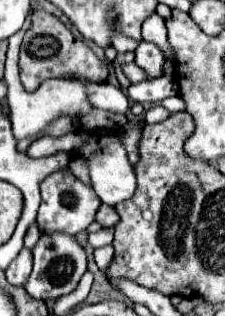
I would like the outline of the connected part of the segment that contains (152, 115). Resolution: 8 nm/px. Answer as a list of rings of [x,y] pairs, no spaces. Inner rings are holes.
[[[156,105],[156,107],[152,107],[152,109],[146,111],[144,121],[146,121],[146,123],[160,123],[160,121],[164,121],[166,117],[168,117],[168,109],[164,109],[162,105]]]

